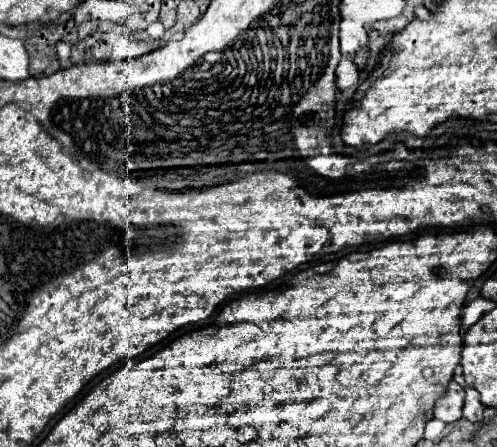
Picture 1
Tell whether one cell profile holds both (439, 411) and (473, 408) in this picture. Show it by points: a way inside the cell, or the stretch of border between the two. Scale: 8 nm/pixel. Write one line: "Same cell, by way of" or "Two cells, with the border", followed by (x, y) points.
Two cells, with the border (464, 419), (463, 406), (465, 399), (465, 388)

